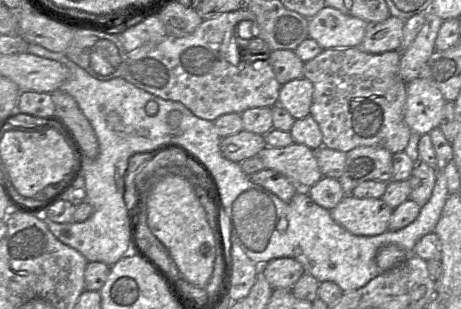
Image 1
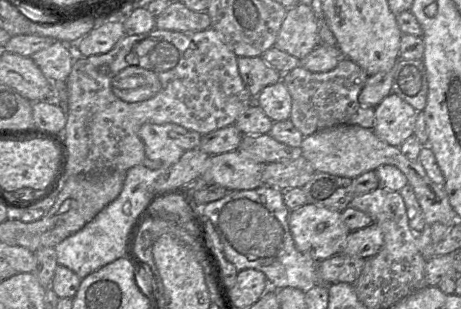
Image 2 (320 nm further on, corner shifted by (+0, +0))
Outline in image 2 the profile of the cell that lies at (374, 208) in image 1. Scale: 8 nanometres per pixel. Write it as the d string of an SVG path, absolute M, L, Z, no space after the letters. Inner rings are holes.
M309 203L291 210L288 224L296 249L315 261L340 254L350 233L340 212Z

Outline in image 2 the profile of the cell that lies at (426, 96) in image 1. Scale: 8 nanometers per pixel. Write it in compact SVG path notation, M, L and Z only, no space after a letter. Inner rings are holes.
M390 93L375 107L374 134L392 146L399 147L410 136L418 112L395 93Z

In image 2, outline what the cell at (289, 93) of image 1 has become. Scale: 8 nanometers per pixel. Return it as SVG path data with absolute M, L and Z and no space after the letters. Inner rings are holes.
M282 80L263 88L255 98L255 103L260 106L273 122L290 118L292 99Z

